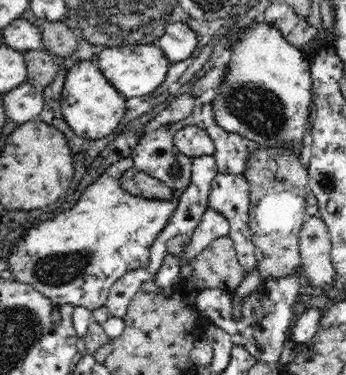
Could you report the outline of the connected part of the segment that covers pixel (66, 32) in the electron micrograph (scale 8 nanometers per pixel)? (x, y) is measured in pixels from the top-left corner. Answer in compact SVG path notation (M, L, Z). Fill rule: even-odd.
M40 21L38 24L44 48L56 58L67 58L77 50L77 34L62 21Z

